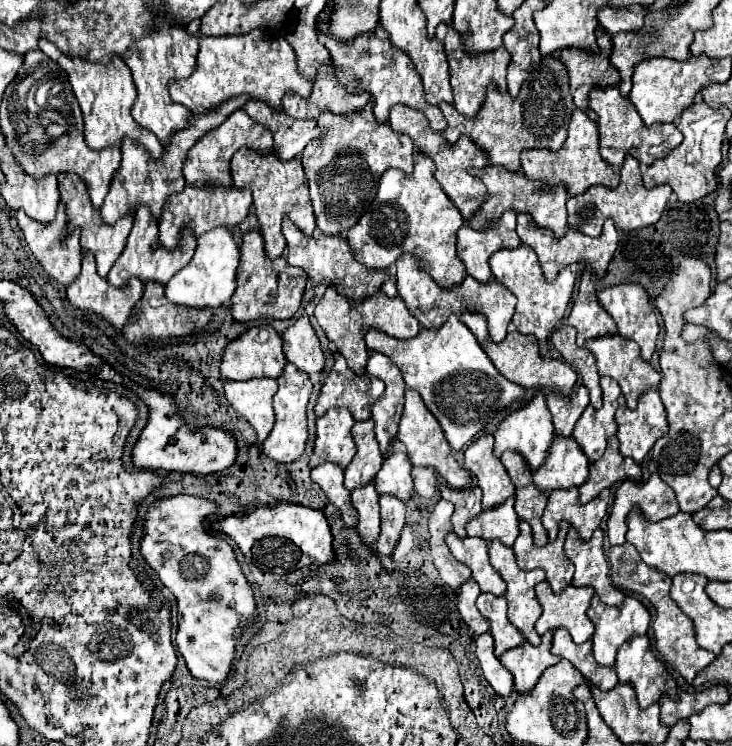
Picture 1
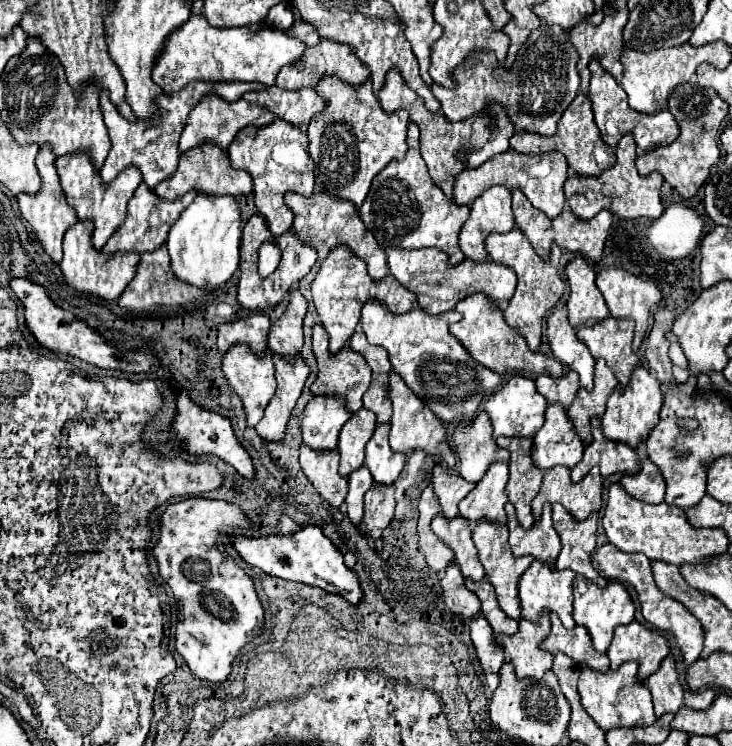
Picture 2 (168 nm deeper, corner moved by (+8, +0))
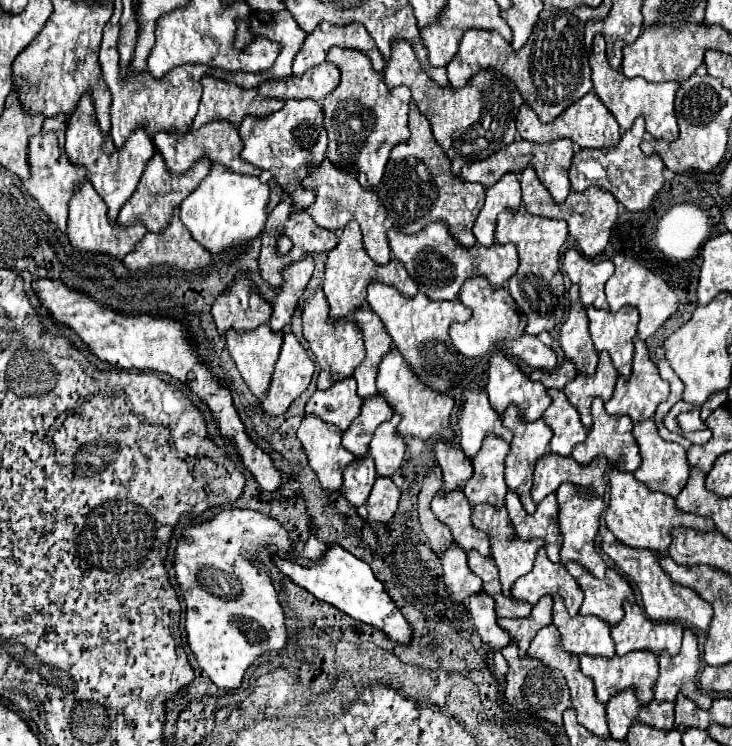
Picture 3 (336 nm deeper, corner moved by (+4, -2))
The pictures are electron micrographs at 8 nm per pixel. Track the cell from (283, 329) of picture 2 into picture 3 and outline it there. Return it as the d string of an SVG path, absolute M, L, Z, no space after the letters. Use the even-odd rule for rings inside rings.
M306 256L302 262L296 262L282 272L286 282L278 290L278 300L272 308L272 320L270 320L270 328L274 332L288 330L288 324L292 322L292 316L300 304L300 298L304 296L312 270L314 270L314 262L310 256Z

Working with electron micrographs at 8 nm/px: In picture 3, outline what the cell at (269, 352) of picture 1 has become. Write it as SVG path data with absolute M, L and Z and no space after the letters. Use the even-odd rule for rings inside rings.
M240 276L214 302L212 316L220 334L226 334L228 328L248 330L270 322L272 306L252 290L256 290L254 284L246 276Z

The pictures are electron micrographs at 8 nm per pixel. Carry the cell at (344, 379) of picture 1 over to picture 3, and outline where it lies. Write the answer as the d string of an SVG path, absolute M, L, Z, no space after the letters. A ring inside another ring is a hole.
M318 288L318 292L306 300L304 312L302 312L302 324L304 324L304 338L308 340L310 350L316 358L318 366L322 368L318 374L318 388L326 390L330 384L336 384L338 380L352 378L354 368L358 364L362 364L362 356L364 356L362 334L360 334L358 326L350 320L338 320L338 322L330 320L328 304L322 294L322 288Z

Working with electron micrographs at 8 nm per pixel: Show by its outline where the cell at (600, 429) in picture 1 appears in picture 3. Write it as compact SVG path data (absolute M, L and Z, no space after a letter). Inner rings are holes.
M606 352L600 354L600 362L598 362L598 370L594 376L584 376L578 374L570 384L566 384L564 394L568 398L568 402L580 412L582 424L588 430L592 424L592 416L590 416L590 404L594 398L602 398L602 400L610 400L614 386L618 380L618 372L612 368L612 360Z

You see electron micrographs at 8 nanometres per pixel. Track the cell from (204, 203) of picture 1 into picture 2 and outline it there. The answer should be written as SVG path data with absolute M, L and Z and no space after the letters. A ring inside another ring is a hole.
M202 142L202 144L194 146L192 150L188 150L186 154L180 156L178 170L170 178L162 180L154 188L154 192L160 198L174 200L174 198L180 198L182 194L186 194L192 188L196 188L198 192L208 192L208 194L234 194L234 196L242 196L242 194L252 192L252 176L246 170L232 168L226 150L222 150L214 142Z

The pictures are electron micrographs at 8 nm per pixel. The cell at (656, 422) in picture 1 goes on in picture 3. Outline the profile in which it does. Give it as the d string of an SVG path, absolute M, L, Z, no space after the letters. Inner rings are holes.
M636 338L634 340L634 364L632 364L632 376L630 380L618 380L616 390L612 400L606 402L606 412L610 416L630 416L632 422L644 422L644 420L652 420L656 414L658 404L662 404L668 398L668 382L664 382L656 370L656 364L650 360L648 356L648 348L646 344Z

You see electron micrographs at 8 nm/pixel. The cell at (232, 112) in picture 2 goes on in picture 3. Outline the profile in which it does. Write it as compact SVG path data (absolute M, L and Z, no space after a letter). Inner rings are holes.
M208 76L202 78L202 86L204 92L202 92L198 114L192 124L192 132L196 132L202 124L214 120L228 120L230 124L240 126L240 122L246 116L266 118L284 106L282 100L262 98L256 90L242 90L236 84L228 84L224 80L216 80Z

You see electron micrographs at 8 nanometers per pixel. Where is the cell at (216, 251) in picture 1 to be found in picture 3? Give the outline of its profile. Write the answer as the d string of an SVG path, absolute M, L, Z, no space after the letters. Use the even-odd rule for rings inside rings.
M214 164L202 184L180 204L180 220L192 238L210 254L222 254L236 244L254 240L262 232L266 222L268 194L268 184L262 184L260 178L234 174Z

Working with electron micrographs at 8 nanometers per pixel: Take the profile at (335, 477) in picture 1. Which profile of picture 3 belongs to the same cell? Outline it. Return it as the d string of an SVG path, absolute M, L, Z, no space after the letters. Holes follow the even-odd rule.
M304 416L298 428L298 440L304 446L310 468L328 492L342 490L342 472L354 456L340 444L342 432L316 416Z

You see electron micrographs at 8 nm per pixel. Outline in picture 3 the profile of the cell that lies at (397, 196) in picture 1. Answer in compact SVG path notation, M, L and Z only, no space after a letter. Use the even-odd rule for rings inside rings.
M410 102L408 118L410 138L392 150L380 182L382 186L376 190L380 204L386 208L388 226L398 228L402 234L414 234L432 222L446 222L452 238L460 246L470 248L476 244L472 224L484 204L484 186L462 182L460 176L450 172L450 160L434 142L430 122L418 112L414 102Z

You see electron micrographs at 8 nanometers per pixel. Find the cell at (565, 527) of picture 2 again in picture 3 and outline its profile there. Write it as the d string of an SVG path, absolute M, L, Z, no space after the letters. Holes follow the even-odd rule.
M564 482L558 488L556 498L558 498L558 508L560 508L558 524L560 524L560 532L564 536L564 544L562 544L562 550L560 550L560 564L578 562L592 576L604 578L606 564L604 564L604 560L600 558L600 554L596 552L596 546L594 546L594 540L596 540L596 534L598 534L598 526L600 526L600 514L604 510L604 500L596 498L592 494L580 496L578 490L572 484L568 484L568 482Z

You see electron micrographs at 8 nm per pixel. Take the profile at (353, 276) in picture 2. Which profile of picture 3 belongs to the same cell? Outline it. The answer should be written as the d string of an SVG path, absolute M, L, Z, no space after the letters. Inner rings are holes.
M350 222L338 238L338 244L334 250L328 252L328 260L326 260L326 272L324 272L324 294L326 300L330 304L330 318L340 320L340 318L352 318L352 314L356 310L360 310L366 302L366 288L372 282L382 282L388 284L392 288L396 288L398 292L402 292L406 298L414 298L414 294L418 292L418 286L414 284L414 280L408 276L408 272L404 270L404 266L398 260L390 260L386 266L376 264L362 248L362 232L358 228L358 222Z

